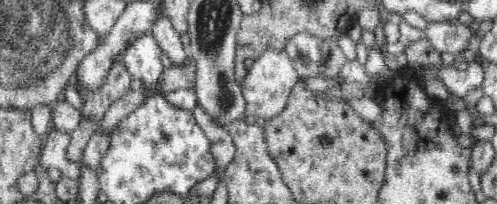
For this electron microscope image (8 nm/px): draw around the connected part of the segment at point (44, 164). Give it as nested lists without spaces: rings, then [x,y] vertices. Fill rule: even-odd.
[[[51,129],[46,144],[43,145],[40,155],[37,157],[37,164],[38,168],[46,173],[49,169],[56,169],[62,172],[64,179],[74,179],[80,185],[82,178],[81,166],[78,162],[70,160],[66,154],[70,141],[70,134]]]

